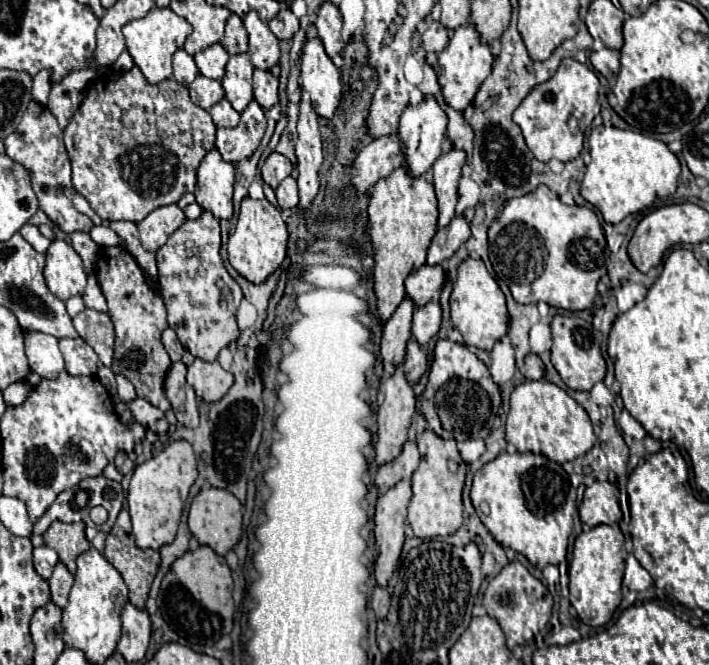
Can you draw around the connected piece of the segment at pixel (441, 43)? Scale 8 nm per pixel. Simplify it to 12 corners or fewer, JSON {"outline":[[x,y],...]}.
{"outline":[[439,22],[421,34],[425,52],[441,54],[449,32]]}

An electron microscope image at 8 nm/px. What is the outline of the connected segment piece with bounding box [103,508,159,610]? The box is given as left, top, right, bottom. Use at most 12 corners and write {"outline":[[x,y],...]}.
{"outline":[[123,508],[103,556],[123,576],[129,602],[145,610],[159,552],[137,548]]}

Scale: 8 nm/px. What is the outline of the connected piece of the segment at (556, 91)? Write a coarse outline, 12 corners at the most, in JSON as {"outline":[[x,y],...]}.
{"outline":[[575,58],[513,120],[537,160],[575,160],[601,108]]}

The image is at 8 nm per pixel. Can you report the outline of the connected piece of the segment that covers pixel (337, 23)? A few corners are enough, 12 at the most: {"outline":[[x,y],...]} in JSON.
{"outline":[[325,2],[315,18],[329,58],[343,52],[341,14]]}

